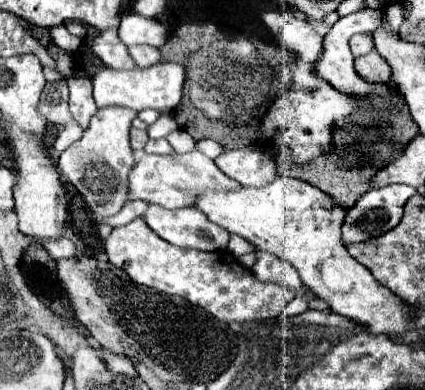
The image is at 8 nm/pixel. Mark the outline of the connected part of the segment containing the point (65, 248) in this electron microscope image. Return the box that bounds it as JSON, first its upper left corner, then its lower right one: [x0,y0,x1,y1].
[37,236,77,260]

